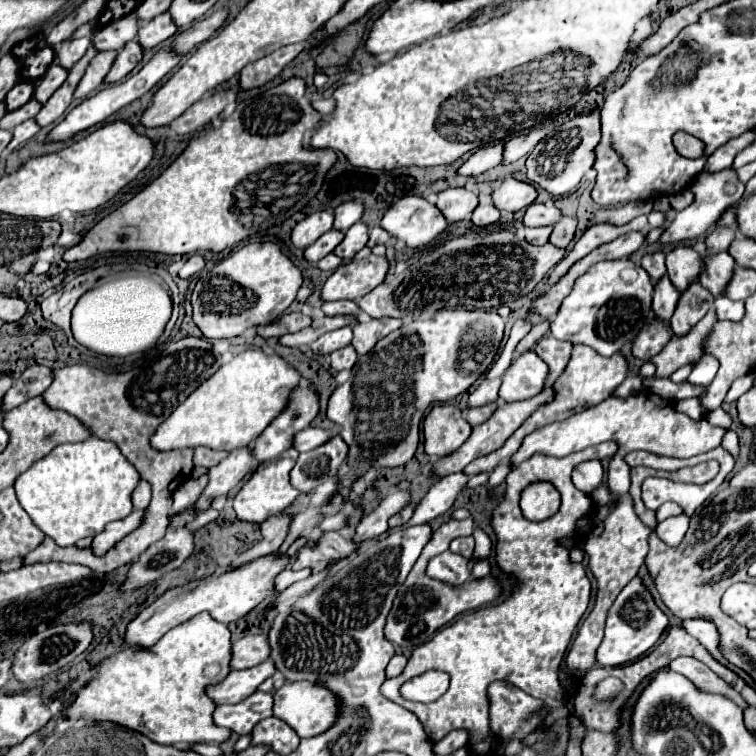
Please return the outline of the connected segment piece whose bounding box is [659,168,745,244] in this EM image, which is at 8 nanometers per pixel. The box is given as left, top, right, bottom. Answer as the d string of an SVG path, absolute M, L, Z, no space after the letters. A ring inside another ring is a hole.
M729 168L729 170L715 172L715 174L701 172L691 182L691 190L695 194L695 202L691 206L687 206L685 210L677 212L675 220L659 236L661 244L679 244L679 242L685 242L685 240L695 240L697 236L705 234L705 230L709 230L709 226L713 226L713 222L717 222L717 218L721 216L721 210L727 210L729 202L737 202L737 198L741 198L741 194L745 192L745 186L739 182L735 170Z

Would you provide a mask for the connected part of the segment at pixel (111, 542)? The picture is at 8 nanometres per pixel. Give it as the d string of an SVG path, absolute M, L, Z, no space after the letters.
M141 512L141 516L137 518L137 522L133 520L133 514L131 514L129 518L123 518L121 522L111 522L111 524L97 536L99 542L93 542L93 544L91 544L93 554L95 554L95 556L103 556L103 554L107 554L109 548L113 548L121 538L125 538L125 536L133 530L133 524L135 524L135 528L141 526L143 516L145 516L145 512Z

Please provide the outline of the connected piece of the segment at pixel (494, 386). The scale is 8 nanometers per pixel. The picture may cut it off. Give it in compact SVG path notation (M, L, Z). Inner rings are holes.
M483 380L475 392L469 396L469 406L483 406L487 402L497 400L501 380Z

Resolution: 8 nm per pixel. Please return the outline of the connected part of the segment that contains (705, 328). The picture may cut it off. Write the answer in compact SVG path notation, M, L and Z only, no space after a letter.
M709 310L707 316L695 328L691 328L689 334L685 334L681 338L673 338L661 350L661 354L657 354L653 358L653 362L657 366L657 378L669 378L671 372L675 372L677 368L699 360L701 358L701 342L705 338L705 334L709 334L709 330L715 322L717 322L717 318L715 318L713 310Z

